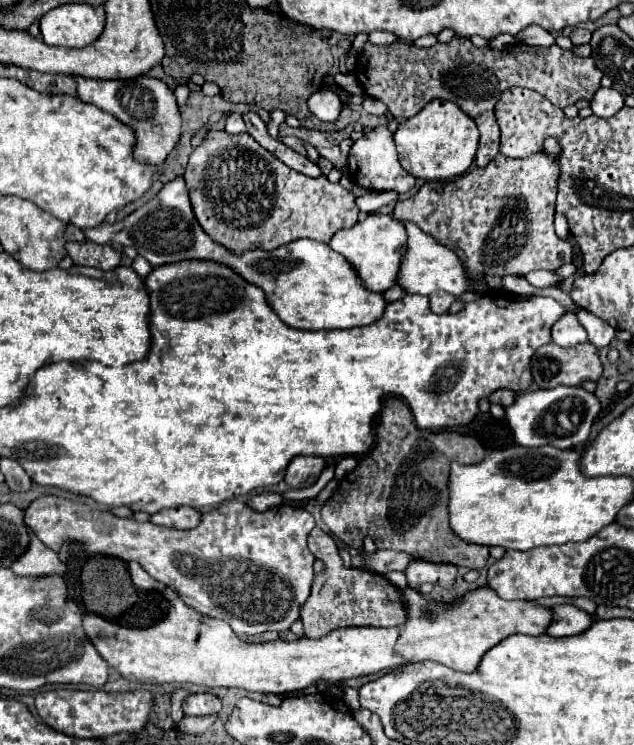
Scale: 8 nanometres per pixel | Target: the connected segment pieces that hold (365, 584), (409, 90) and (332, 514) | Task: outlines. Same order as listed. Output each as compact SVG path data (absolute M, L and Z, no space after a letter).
M316 527L308 537L308 547L316 555L316 559L324 563L326 573L316 575L312 593L308 601L302 605L302 623L306 637L316 639L338 627L352 627L352 625L396 627L406 621L404 599L400 589L390 585L378 573L368 573L362 569L344 569L332 535Z
M454 35L450 43L436 43L430 49L416 47L410 41L396 41L392 45L374 45L368 41L358 55L356 77L366 95L386 103L390 115L396 119L414 117L432 99L452 101L462 107L462 111L466 111L480 129L476 165L486 167L498 153L500 145L500 129L494 117L494 107L502 91L522 85L538 91L550 99L552 105L564 109L574 105L578 99L590 101L600 89L602 73L590 57L576 57L572 51L564 51L558 45L528 47L518 43L512 49L480 49L474 47L470 39Z
M386 399L380 413L380 423L376 427L376 443L368 455L358 459L358 465L352 473L340 479L340 485L332 499L322 507L322 519L332 535L336 535L348 547L362 551L364 537L372 537L378 549L398 549L410 553L416 559L434 561L434 563L452 563L470 569L482 569L490 557L486 545L464 543L464 539L452 535L448 519L448 475L450 465L472 465L484 461L484 447L476 437L460 435L454 431L426 431L418 429L408 405L402 399Z

